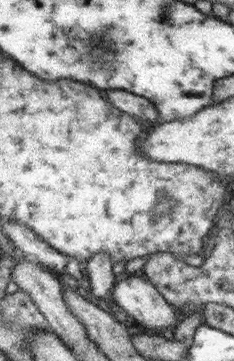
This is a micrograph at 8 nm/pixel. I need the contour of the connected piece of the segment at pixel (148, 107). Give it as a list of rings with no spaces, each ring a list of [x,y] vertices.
[[[106,90],[104,93],[107,94],[107,98],[114,104],[114,107],[120,111],[138,116],[143,121],[156,121],[156,123],[160,121],[156,119],[160,117],[160,112],[151,100],[124,90]]]

